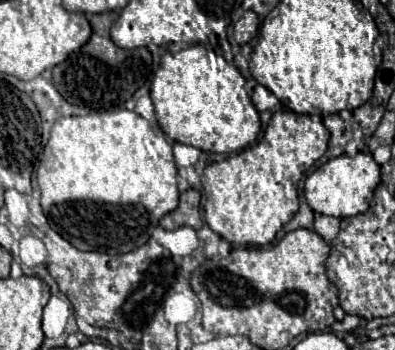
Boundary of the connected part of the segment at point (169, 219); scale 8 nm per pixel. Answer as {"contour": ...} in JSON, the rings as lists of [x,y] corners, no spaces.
{"contour":[[[184,191],[180,195],[180,205],[164,215],[160,219],[160,225],[166,229],[178,229],[182,225],[190,225],[194,229],[202,227],[202,219],[200,219],[200,211],[198,211],[198,199],[194,197],[194,191]]]}

